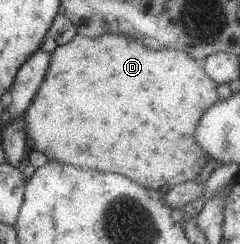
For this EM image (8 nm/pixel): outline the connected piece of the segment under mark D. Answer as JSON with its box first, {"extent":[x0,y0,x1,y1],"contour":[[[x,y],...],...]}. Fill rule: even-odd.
{"extent":[24,33,220,191],"contour":[[[107,33],[94,39],[75,35],[70,42],[58,45],[51,53],[48,73],[36,97],[32,100],[32,105],[24,113],[27,138],[30,138],[34,150],[46,155],[48,160],[104,173],[117,173],[134,180],[146,189],[165,191],[178,184],[199,179],[202,169],[209,162],[210,156],[196,144],[194,138],[202,114],[220,100],[217,89],[218,85],[214,83],[214,80],[208,78],[201,62],[192,59],[186,52],[175,49],[154,50],[129,37],[113,33]]]}

